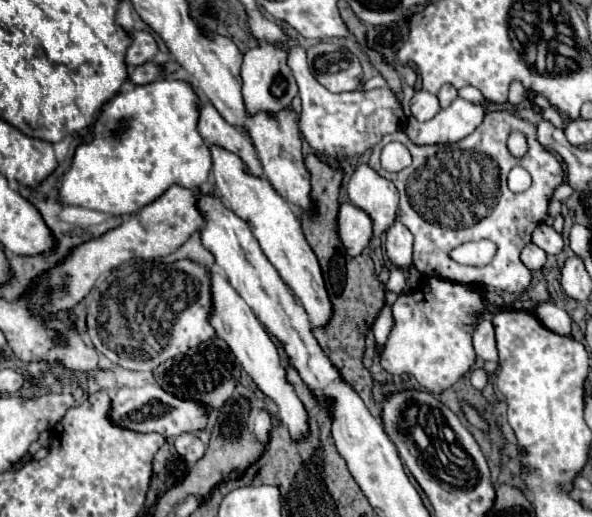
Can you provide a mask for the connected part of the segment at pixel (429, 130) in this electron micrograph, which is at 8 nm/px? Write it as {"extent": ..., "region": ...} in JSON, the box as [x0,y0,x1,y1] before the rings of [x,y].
{"extent":[405,98,485,144],"region":[[[457,98],[441,110],[435,118],[427,122],[417,122],[415,118],[407,118],[405,134],[413,144],[449,144],[459,142],[469,136],[485,116],[485,108],[471,104],[463,98]]]}

